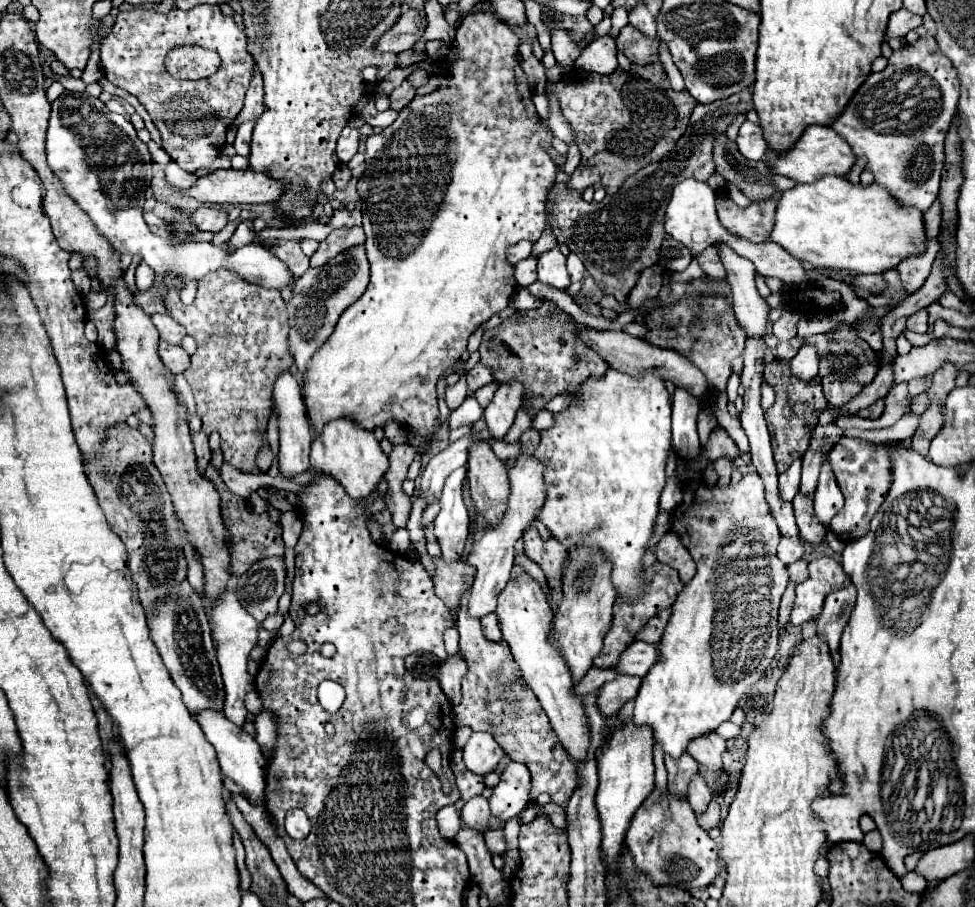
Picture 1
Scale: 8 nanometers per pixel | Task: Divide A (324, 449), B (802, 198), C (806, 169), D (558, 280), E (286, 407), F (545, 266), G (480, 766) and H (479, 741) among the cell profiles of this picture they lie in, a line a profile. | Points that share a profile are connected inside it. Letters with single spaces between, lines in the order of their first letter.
A
B
C
D F
E
G H

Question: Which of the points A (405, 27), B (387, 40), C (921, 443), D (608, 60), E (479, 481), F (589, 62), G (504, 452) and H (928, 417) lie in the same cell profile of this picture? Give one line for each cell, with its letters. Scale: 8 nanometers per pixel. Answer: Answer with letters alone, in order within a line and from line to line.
A B
C H
D F
E
G

